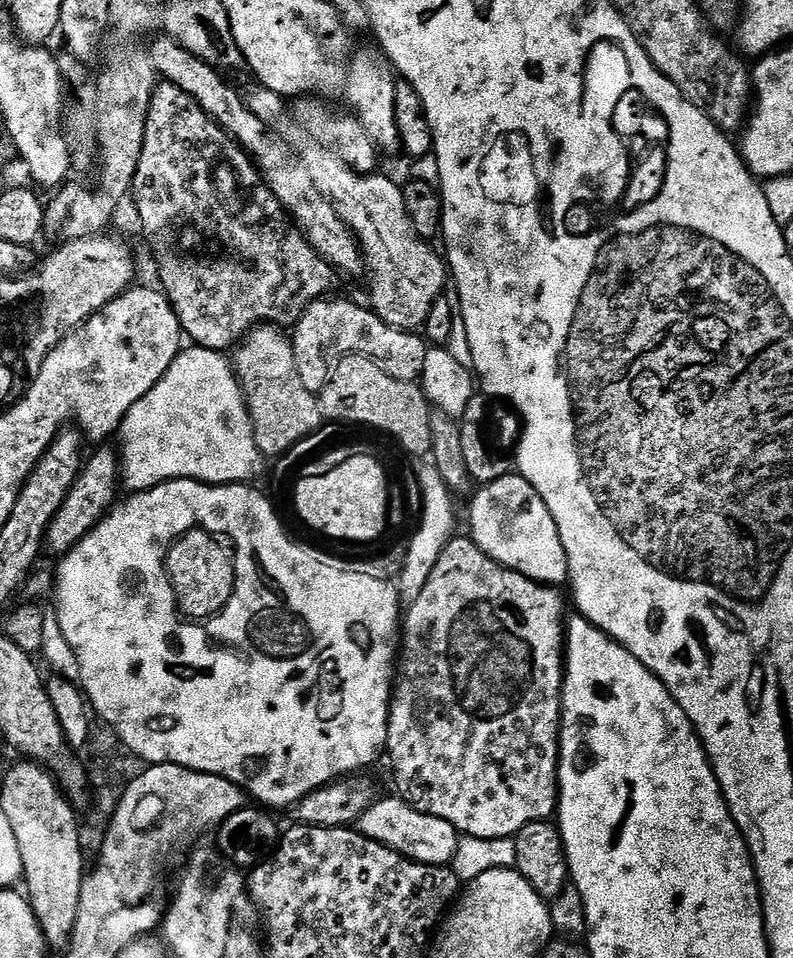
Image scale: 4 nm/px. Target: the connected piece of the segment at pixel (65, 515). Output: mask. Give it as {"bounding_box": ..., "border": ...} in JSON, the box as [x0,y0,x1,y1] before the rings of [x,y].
{"bounding_box":[47,446,122,554],"border":[[[108,446],[97,447],[100,449],[93,454],[92,461],[89,464],[87,461],[83,465],[80,478],[72,487],[72,493],[66,498],[66,502],[58,510],[58,514],[48,528],[47,547],[60,552],[59,554],[67,554],[104,517],[105,512],[117,503],[116,479],[118,481],[121,479],[122,464],[117,453],[115,456],[110,449],[104,447]]]}

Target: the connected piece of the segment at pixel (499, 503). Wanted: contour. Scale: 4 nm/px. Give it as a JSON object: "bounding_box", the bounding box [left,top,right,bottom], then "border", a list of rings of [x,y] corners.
{"bounding_box":[471,474,568,586],"border":[[[519,474],[506,475],[479,490],[480,493],[477,491],[471,497],[471,539],[493,560],[529,576],[531,580],[549,586],[565,583],[568,580],[568,552],[543,494]]]}

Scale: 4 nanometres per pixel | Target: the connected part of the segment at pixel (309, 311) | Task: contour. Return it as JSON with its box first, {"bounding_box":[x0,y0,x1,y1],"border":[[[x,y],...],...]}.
{"bounding_box":[290,299,430,394],"border":[[[328,299],[312,301],[299,313],[300,321],[297,322],[296,329],[291,329],[290,332],[294,362],[298,362],[298,374],[301,375],[302,386],[306,386],[306,390],[317,394],[323,392],[336,363],[344,356],[357,354],[369,356],[383,364],[399,380],[416,382],[421,379],[430,344],[419,331],[387,324],[371,307],[363,308],[348,300]]]}

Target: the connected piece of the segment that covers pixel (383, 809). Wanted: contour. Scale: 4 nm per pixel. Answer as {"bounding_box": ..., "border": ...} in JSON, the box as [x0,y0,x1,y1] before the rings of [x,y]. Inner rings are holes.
{"bounding_box":[358,799,462,865],"border":[[[377,799],[375,804],[362,814],[358,821],[358,830],[366,838],[377,840],[387,848],[393,848],[395,852],[401,852],[409,860],[417,860],[420,864],[451,865],[456,859],[462,839],[461,833],[450,822],[438,816],[431,816],[425,812],[419,812],[408,803],[407,799],[384,800]]]}

